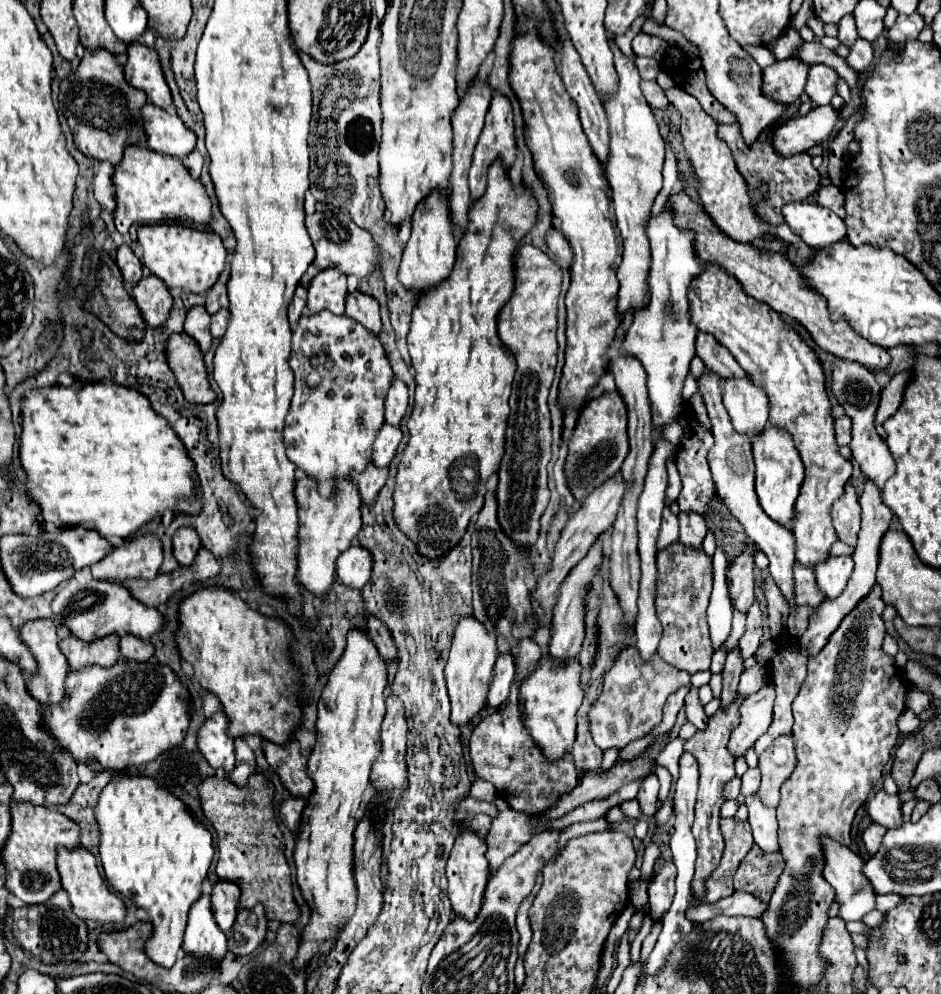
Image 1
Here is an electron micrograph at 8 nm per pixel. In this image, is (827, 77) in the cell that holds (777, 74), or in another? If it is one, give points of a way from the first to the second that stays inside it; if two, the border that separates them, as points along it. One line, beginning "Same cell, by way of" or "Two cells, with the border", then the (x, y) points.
Two cells, with the border (804, 92), (809, 77), (809, 70), (812, 68), (812, 65)

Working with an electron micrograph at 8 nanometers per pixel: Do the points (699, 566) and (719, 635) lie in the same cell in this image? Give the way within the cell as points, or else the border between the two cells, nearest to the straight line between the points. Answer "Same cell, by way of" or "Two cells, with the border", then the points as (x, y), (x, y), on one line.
Two cells, with the border (712, 557), (713, 585), (709, 607), (707, 608), (707, 620), (709, 623), (709, 632), (714, 650)

